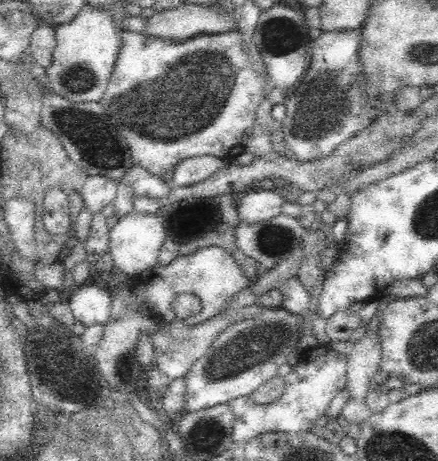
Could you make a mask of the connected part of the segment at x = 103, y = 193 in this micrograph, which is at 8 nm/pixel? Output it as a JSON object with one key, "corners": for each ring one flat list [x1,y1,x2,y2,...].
{"corners":[[88,176,82,192,84,208,90,214,102,214,102,210,110,204,114,204,118,194,118,182,106,176]]}

